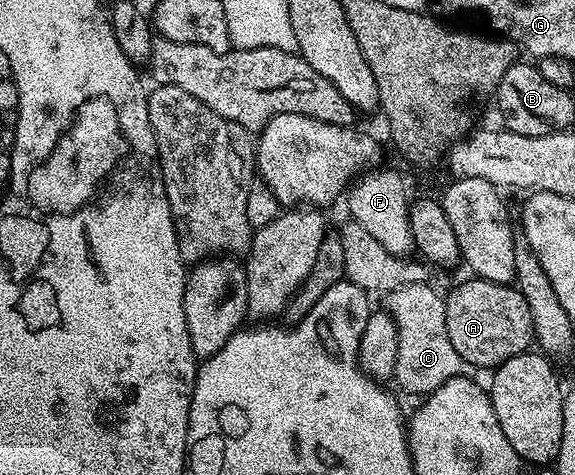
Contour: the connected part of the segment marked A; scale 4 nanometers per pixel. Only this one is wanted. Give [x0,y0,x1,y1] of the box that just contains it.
[444,276,534,370]

